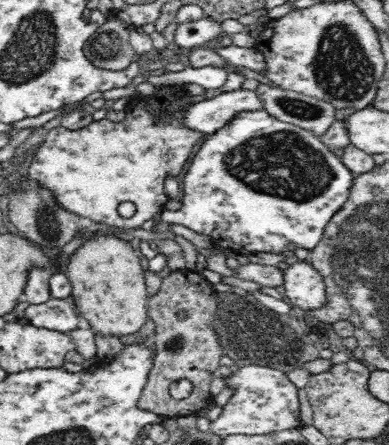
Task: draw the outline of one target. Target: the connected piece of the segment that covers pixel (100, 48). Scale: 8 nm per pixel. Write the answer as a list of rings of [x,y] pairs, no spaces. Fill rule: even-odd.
[[[112,16],[84,43],[85,58],[100,69],[126,69],[139,58],[130,45],[130,32],[130,27]]]

